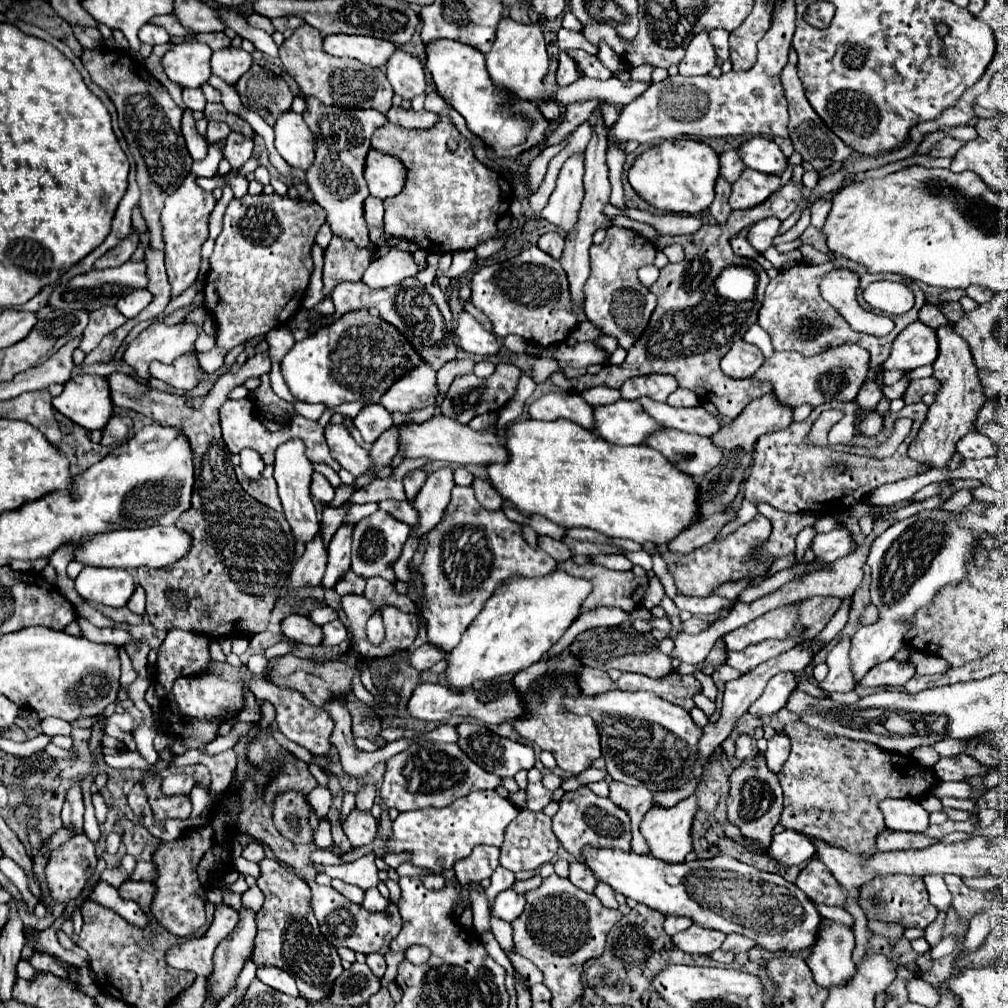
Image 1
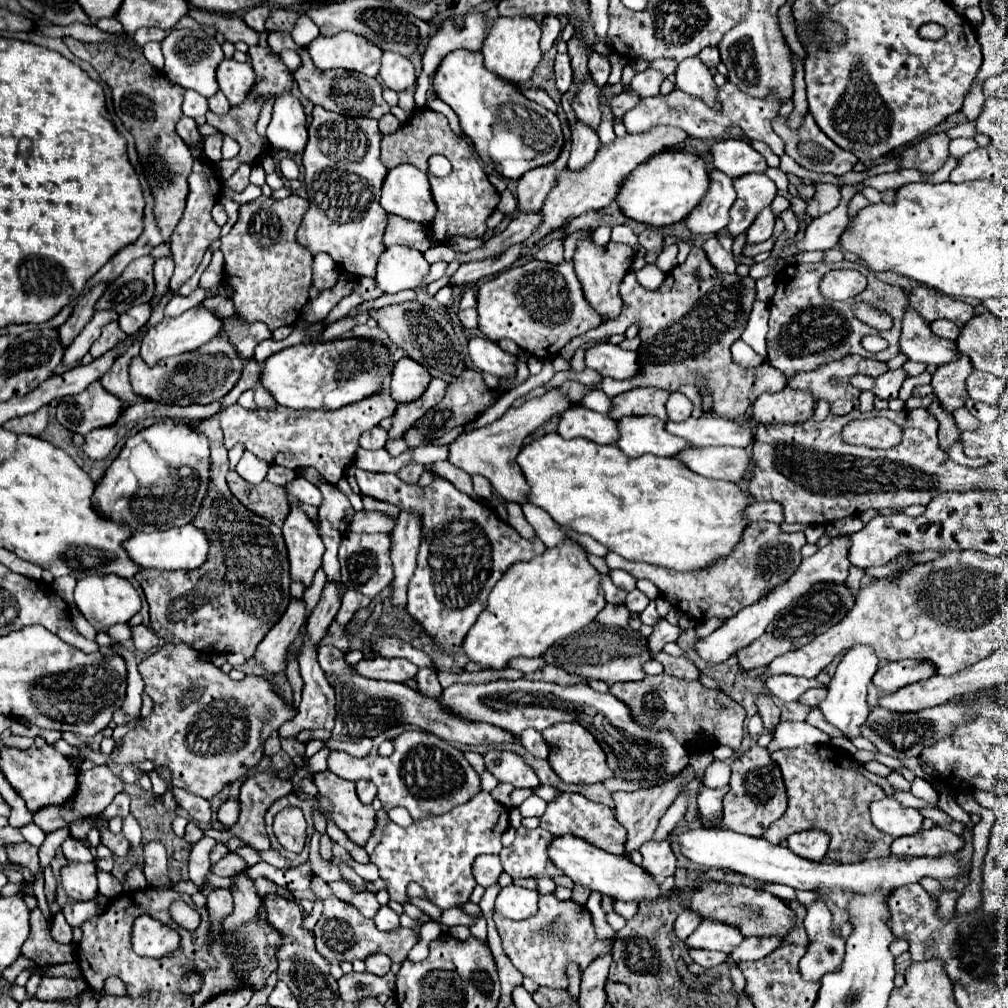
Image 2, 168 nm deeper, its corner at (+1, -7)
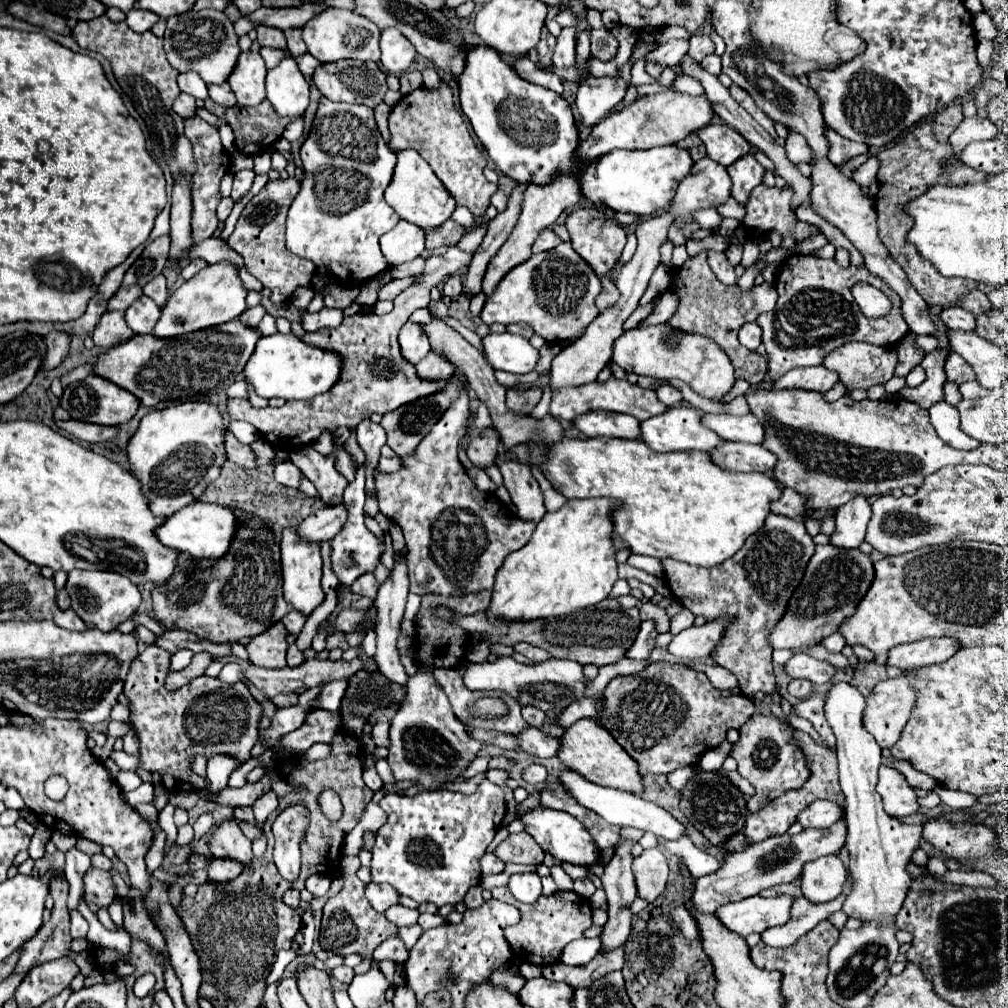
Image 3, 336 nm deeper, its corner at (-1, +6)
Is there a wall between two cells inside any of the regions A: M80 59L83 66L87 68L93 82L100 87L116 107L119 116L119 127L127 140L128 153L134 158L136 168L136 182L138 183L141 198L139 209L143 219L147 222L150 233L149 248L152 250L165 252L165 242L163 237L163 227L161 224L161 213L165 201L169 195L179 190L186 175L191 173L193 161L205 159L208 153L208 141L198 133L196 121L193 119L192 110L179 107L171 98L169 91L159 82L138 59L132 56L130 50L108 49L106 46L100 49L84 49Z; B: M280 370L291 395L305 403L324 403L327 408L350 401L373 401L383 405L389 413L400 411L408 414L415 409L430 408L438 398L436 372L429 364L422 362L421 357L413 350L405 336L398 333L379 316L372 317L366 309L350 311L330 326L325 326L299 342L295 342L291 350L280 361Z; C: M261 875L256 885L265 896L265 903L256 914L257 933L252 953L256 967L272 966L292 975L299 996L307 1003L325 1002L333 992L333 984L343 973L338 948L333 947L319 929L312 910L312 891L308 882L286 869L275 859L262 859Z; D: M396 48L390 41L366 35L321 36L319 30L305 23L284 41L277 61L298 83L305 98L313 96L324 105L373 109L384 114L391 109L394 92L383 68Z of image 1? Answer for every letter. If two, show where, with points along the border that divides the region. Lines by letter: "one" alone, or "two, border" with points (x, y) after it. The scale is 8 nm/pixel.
A: two, border (184, 110), (179, 123), (180, 131), (186, 148), (194, 160)
B: two, border (422, 362), (412, 366), (402, 374), (381, 395), (380, 400)
C: one
D: two, border (322, 36), (321, 48), (326, 53), (333, 56), (356, 58), (364, 64), (382, 69)

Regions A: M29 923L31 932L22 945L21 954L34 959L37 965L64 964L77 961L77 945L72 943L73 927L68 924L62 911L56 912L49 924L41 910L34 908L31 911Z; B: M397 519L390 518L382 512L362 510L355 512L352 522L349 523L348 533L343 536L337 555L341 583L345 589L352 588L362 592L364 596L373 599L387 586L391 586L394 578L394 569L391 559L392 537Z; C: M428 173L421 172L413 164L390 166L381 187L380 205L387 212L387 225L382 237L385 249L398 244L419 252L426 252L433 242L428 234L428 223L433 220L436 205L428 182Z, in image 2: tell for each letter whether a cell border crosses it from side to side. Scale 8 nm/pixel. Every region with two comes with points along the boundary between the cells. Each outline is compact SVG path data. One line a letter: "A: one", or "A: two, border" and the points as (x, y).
A: two, border (50, 924), (50, 935), (54, 939), (62, 943), (71, 943)
B: two, border (348, 532), (369, 533), (390, 533)
C: two, border (387, 214), (392, 213), (427, 225)

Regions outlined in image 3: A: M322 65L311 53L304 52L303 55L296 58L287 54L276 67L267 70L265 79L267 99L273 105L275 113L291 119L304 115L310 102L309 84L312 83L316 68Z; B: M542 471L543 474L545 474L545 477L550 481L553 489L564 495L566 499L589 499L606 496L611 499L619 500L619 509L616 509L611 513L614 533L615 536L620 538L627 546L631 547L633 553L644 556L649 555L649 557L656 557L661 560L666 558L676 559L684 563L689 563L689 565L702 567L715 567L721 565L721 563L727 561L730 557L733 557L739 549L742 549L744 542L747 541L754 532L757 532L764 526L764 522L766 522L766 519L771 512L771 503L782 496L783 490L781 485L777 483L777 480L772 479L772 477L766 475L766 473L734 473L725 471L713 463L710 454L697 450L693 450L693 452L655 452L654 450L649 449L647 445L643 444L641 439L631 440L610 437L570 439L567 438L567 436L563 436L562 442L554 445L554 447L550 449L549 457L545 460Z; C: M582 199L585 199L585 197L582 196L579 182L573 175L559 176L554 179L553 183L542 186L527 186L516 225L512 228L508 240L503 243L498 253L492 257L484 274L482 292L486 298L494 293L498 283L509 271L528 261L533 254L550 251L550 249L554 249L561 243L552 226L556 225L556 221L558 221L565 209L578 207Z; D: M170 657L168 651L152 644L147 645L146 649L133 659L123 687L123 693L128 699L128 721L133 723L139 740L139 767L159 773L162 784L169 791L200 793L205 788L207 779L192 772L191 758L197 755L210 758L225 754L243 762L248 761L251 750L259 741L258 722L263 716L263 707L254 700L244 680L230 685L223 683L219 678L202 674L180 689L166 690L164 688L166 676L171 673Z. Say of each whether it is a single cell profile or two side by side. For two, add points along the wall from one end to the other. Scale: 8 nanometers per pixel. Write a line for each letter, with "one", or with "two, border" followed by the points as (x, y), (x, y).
A: two, border (296, 58), (295, 61), (299, 71), (309, 83)
B: one
C: two, border (551, 228), (544, 228), (537, 235), (531, 244), (530, 250), (532, 254)
D: one

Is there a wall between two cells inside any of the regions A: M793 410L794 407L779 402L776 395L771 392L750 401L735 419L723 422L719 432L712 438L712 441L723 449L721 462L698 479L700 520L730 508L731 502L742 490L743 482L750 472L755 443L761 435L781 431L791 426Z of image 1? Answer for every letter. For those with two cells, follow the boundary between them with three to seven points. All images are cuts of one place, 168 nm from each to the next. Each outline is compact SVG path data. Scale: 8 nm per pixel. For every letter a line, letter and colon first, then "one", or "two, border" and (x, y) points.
A: one

